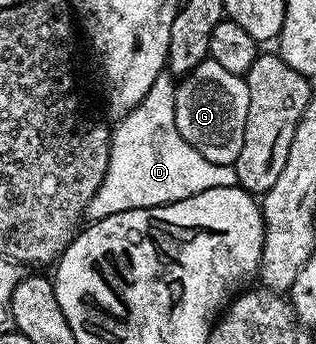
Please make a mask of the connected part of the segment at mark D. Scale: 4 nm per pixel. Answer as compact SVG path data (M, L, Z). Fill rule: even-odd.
M163 74L152 82L152 90L144 94L144 98L121 117L118 125L113 125L110 138L110 157L108 170L96 194L92 194L92 202L88 202L85 219L93 222L103 220L112 214L120 214L124 210L137 208L155 208L161 204L171 204L177 200L188 198L192 194L200 194L213 188L233 188L238 183L233 164L213 164L200 154L184 138L180 138L180 130L176 130L176 87L175 77Z

